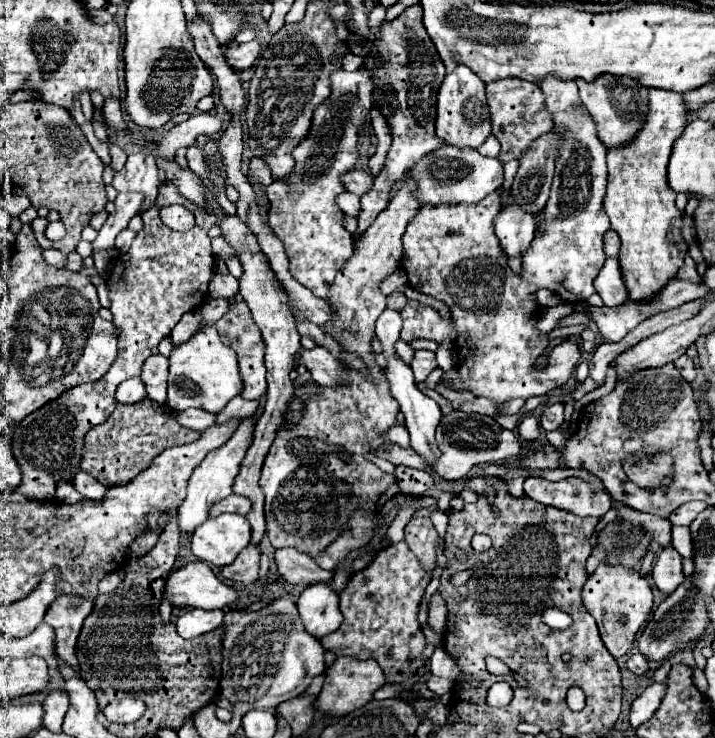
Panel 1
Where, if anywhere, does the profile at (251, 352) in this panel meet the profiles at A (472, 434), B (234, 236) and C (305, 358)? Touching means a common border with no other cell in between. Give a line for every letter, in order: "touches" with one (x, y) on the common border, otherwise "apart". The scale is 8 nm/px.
A: apart
B: touches (263, 340)
C: apart

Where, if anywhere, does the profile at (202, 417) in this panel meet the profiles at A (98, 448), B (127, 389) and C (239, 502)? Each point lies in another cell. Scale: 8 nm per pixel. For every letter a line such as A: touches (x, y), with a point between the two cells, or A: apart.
A: touches (185, 425)
B: apart
C: apart

